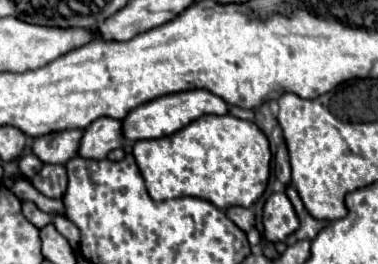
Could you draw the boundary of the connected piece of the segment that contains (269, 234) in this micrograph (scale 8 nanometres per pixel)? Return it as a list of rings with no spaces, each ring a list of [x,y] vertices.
[[[274,193],[268,197],[264,205],[262,223],[264,223],[264,239],[270,243],[286,241],[286,237],[298,229],[300,223],[286,193]]]

